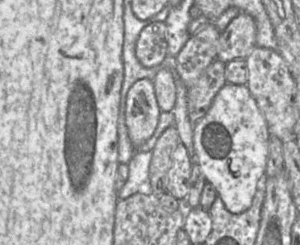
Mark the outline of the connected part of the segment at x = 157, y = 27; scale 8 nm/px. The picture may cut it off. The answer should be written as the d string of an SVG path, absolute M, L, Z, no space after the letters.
M152 22L142 29L136 42L135 54L147 68L159 65L168 54L165 22Z

